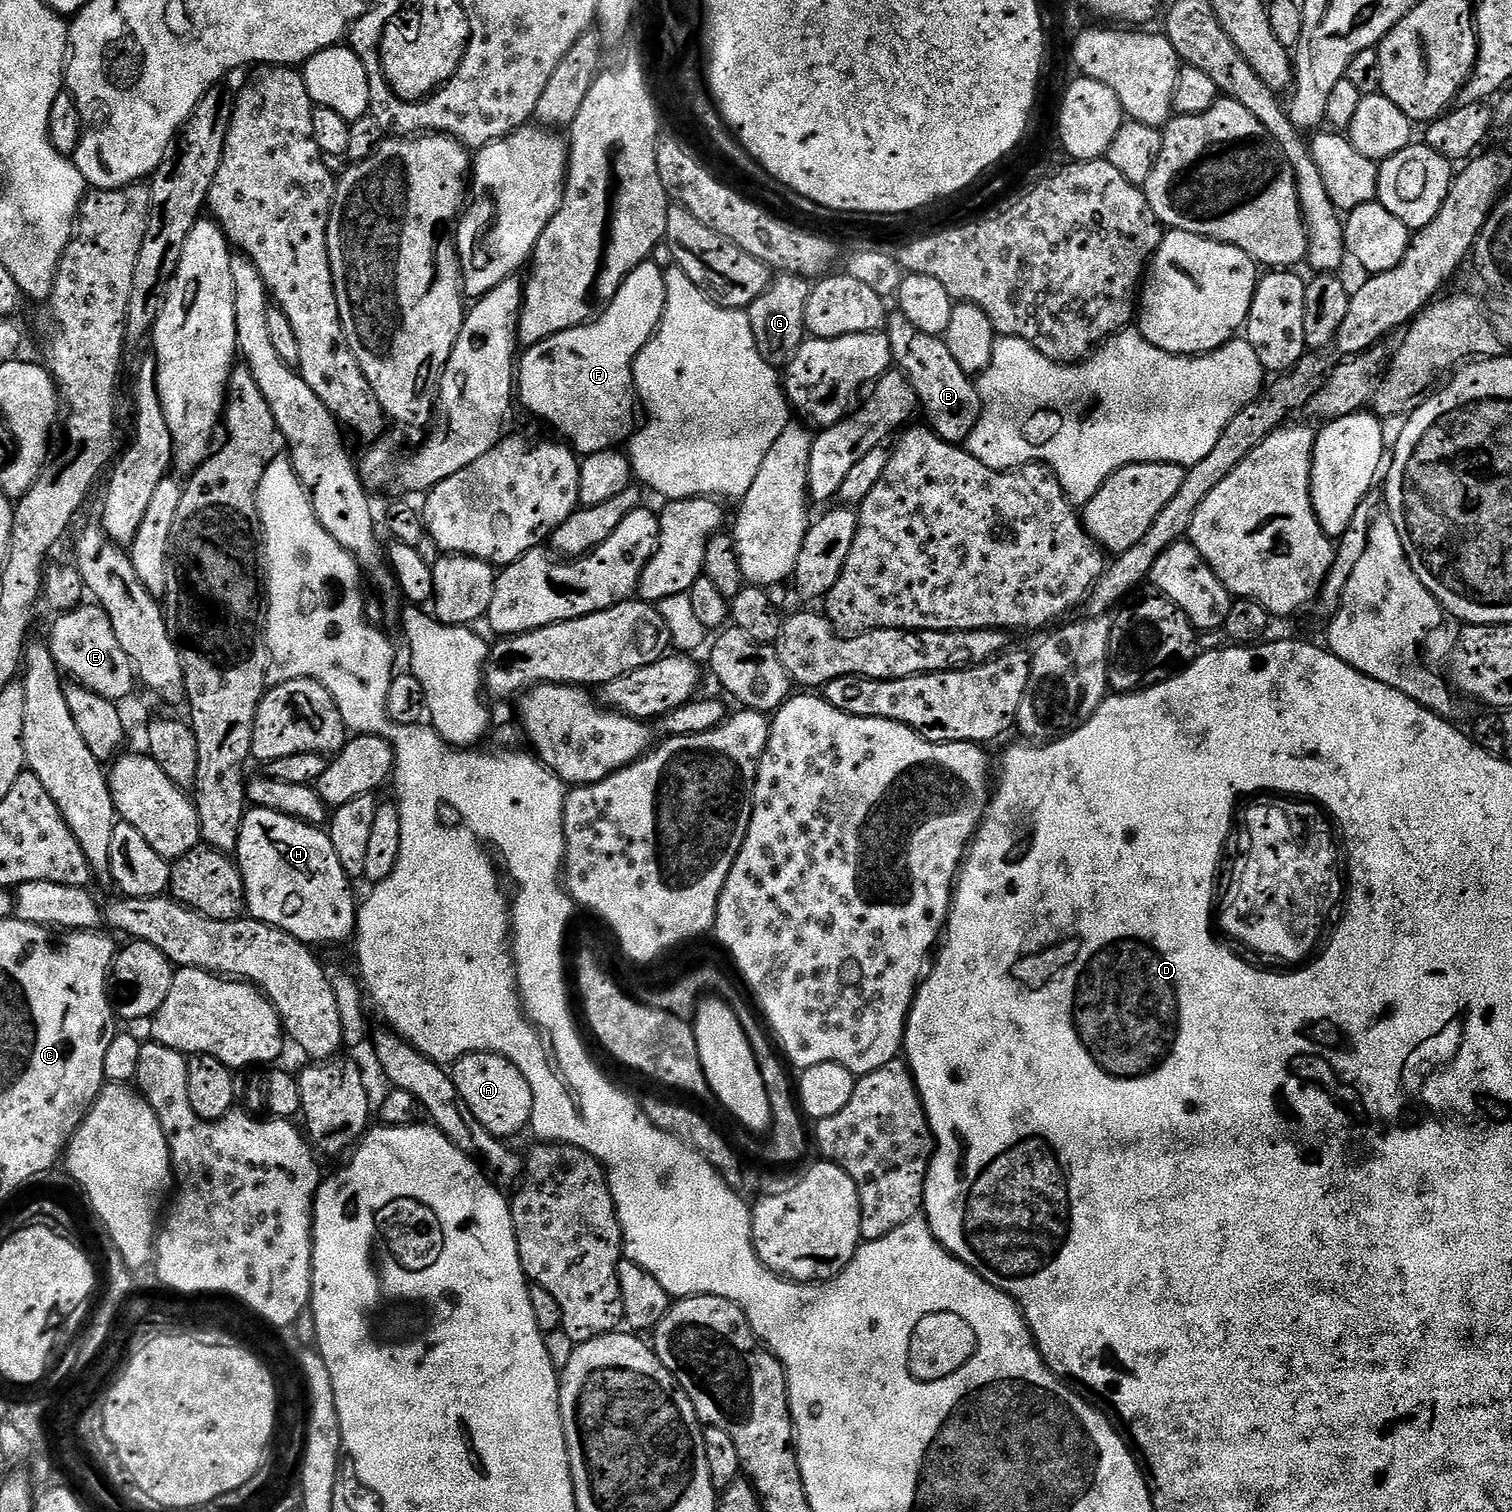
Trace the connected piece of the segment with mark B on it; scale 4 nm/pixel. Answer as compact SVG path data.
M899 314L889 315L886 331L892 363L914 386L917 397L922 401L922 412L928 415L927 427L944 443L963 445L984 408L977 381L965 373L958 362L954 362L954 354L950 354L947 339L931 336L910 326L907 318Z

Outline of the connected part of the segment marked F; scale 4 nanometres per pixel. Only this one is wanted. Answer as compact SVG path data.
M645 262L635 268L620 283L618 294L595 320L580 324L565 332L546 338L541 344L531 345L528 352L518 360L518 404L532 416L545 420L552 428L561 432L563 439L581 457L607 452L623 445L631 437L638 412L636 386L632 383L632 367L636 355L644 349L646 342L656 335L666 302L664 285L665 269Z

